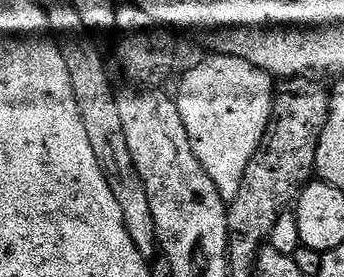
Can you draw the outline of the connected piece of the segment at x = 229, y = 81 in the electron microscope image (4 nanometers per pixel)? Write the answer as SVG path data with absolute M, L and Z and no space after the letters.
M211 53L183 77L177 100L185 131L193 143L193 155L205 167L209 179L224 201L230 203L243 182L245 167L259 149L265 131L272 123L271 112L277 96L277 81L270 73L253 67L233 55Z

